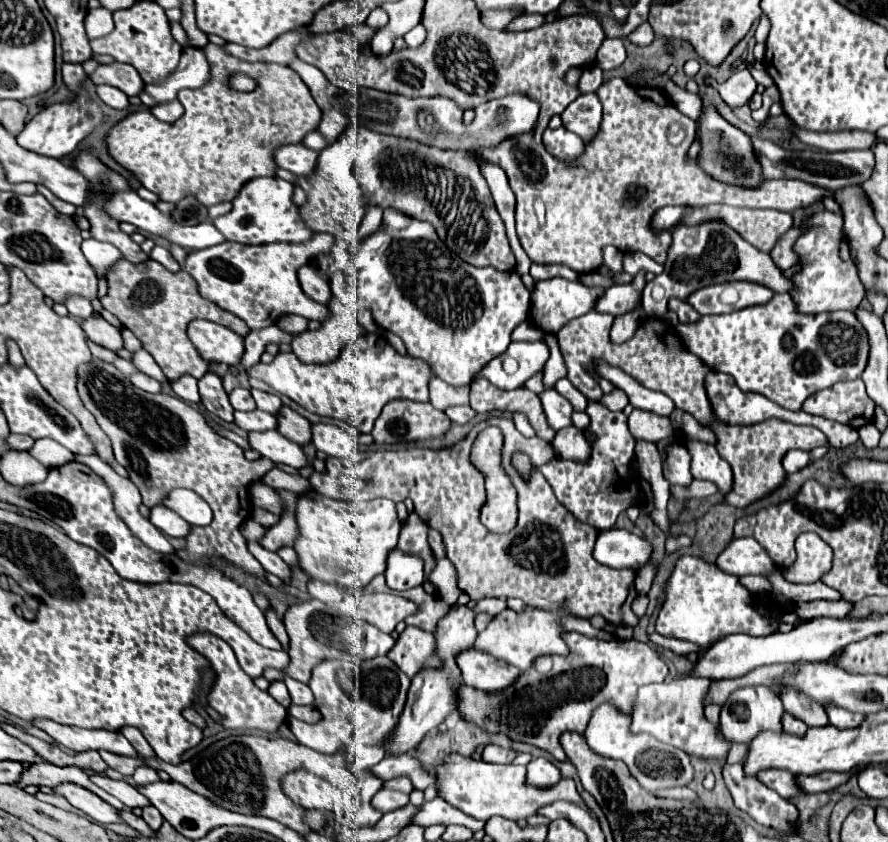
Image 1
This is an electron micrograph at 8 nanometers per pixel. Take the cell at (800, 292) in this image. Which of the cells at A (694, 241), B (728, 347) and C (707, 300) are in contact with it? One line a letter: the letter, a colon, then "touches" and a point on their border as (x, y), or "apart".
A: touches (789, 285)
B: touches (816, 312)
C: apart

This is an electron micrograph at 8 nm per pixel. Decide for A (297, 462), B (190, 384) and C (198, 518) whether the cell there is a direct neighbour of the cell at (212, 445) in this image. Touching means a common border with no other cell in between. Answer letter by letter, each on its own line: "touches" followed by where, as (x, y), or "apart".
A: touches (268, 459)
B: touches (183, 400)
C: touches (199, 496)

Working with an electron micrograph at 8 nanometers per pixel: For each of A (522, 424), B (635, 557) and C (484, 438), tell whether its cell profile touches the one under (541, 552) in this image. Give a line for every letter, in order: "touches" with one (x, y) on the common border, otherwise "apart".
A: touches (519, 431)
B: touches (604, 564)
C: touches (484, 480)

